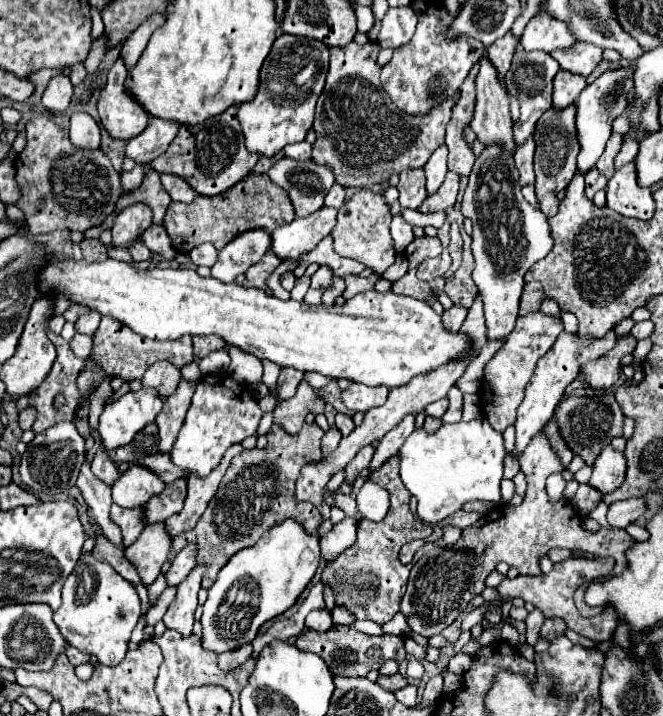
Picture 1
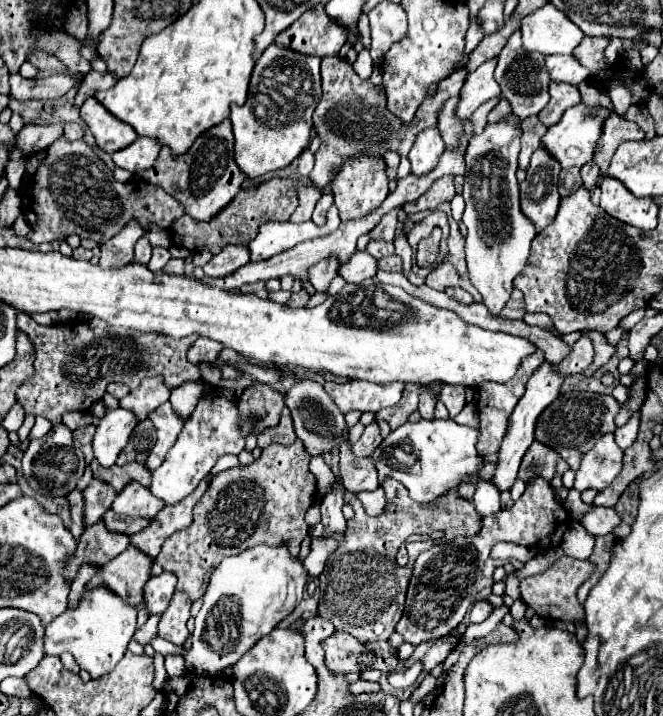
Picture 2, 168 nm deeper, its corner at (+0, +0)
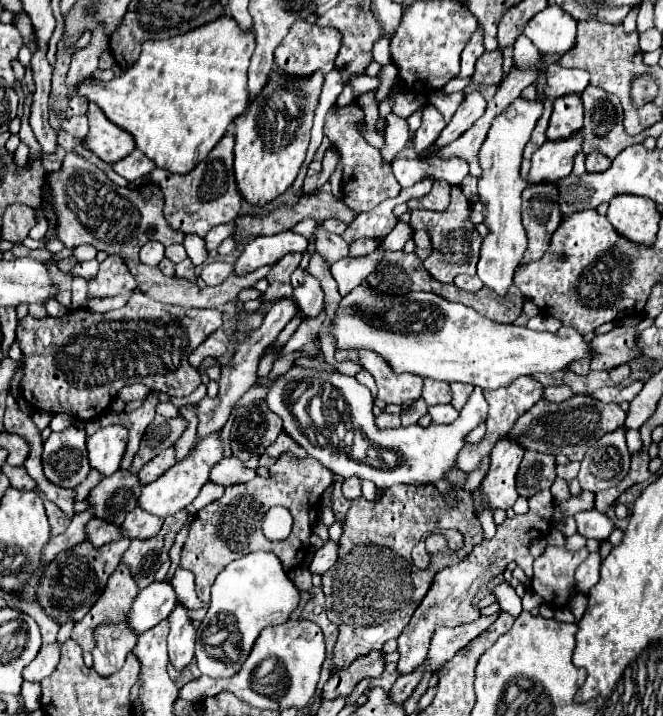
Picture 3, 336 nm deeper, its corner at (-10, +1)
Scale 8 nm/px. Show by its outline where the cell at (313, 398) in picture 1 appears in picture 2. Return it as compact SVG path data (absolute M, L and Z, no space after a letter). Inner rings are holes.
M284 408L278 426L274 426L274 428L270 428L270 430L266 430L266 432L260 434L260 438L258 438L258 448L264 450L264 448L270 446L272 442L278 442L278 444L292 444L294 440L296 440L296 434L294 434L292 418L290 418L290 412Z

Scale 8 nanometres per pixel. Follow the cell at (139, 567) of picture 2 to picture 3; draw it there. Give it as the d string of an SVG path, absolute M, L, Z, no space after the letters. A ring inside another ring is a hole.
M120 563L116 567L116 571L110 575L100 599L84 615L84 619L74 625L72 639L82 647L84 653L92 651L92 647L94 647L92 633L100 623L124 621L128 617L138 591L140 591L140 587L138 587L134 575L130 573L130 569L124 563Z

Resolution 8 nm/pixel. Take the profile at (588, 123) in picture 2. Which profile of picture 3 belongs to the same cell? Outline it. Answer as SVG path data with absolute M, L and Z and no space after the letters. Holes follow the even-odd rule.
M582 129L572 133L568 139L546 141L532 157L532 169L528 175L528 183L542 181L558 181L570 175L576 153L582 151Z

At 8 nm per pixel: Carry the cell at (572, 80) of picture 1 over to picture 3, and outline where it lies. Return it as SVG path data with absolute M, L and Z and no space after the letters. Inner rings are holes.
M570 93L554 99L554 111L550 117L550 127L546 131L546 137L554 141L568 137L570 133L576 133L582 127L582 117L584 117L584 105L580 95Z

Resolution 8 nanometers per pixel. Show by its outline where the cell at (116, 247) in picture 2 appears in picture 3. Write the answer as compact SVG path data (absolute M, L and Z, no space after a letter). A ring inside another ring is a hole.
M108 255L100 263L98 275L90 281L88 295L90 297L114 297L124 291L132 291L134 287L136 287L136 281L132 273L128 271L124 259L116 255Z

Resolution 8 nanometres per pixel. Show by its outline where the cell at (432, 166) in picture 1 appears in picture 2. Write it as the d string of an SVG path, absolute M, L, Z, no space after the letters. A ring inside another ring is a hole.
M436 128L422 130L416 136L416 142L414 142L412 150L408 152L408 160L412 164L412 174L422 176L422 174L430 172L436 166L444 148L446 148L446 144L440 138L440 132Z

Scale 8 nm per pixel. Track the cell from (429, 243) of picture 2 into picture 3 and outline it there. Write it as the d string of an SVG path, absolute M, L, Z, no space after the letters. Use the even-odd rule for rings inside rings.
M452 187L452 203L448 205L446 211L413 210L410 225L414 231L428 229L428 233L432 237L434 251L424 261L424 267L436 281L452 283L452 279L460 273L476 275L476 263L478 263L478 251L482 245L482 237L478 235L478 231L474 229L474 225L470 221L470 203L462 195L460 187Z

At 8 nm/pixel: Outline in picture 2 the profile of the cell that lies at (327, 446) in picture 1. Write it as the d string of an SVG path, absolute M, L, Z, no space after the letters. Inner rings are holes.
M336 484L334 490L320 502L320 512L322 512L322 524L324 532L320 538L330 538L334 534L342 534L346 530L346 518L342 516L342 490Z

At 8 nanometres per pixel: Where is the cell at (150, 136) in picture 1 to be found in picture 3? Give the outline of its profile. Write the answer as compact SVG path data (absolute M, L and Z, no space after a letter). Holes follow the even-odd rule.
M134 149L128 157L116 161L112 167L114 167L114 171L116 171L118 175L122 175L124 179L136 181L136 179L148 175L148 173L156 167L156 163L154 163L152 159L148 159L146 155L142 155L140 149Z

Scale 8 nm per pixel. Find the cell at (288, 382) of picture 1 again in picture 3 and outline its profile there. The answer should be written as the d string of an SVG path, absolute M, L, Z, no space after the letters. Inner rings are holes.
M250 401L236 407L230 429L230 447L242 461L252 455L262 455L268 445L272 445L282 431L282 419L268 409L266 401Z

